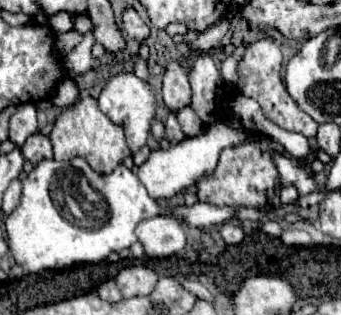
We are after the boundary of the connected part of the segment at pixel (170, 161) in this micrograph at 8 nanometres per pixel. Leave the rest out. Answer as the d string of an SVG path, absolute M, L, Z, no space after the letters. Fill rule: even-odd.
M216 122L212 124L204 134L200 136L194 136L194 138L184 138L180 144L176 146L170 146L168 150L154 150L150 154L150 158L138 168L138 178L140 182L146 186L148 194L152 198L158 198L158 200L170 200L172 196L176 196L178 192L182 192L186 186L192 186L198 182L198 178L206 176L206 174L212 174L216 170L216 162L218 162L218 156L220 152L226 148L226 146L238 146L242 144L246 138L252 138L254 132L252 130L244 130L242 126L228 126L228 124L222 124L222 122Z

